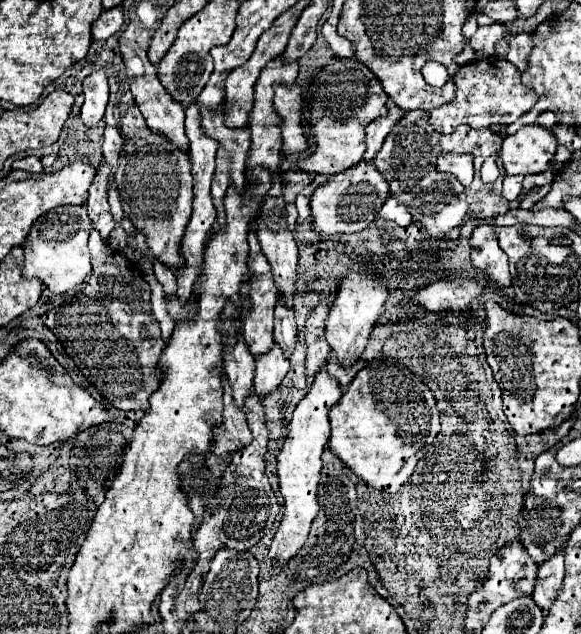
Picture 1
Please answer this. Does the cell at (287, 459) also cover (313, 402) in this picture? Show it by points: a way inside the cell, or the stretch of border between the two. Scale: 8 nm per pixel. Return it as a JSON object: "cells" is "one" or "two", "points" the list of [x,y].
{"cells":"one","points":[[303,422]]}

